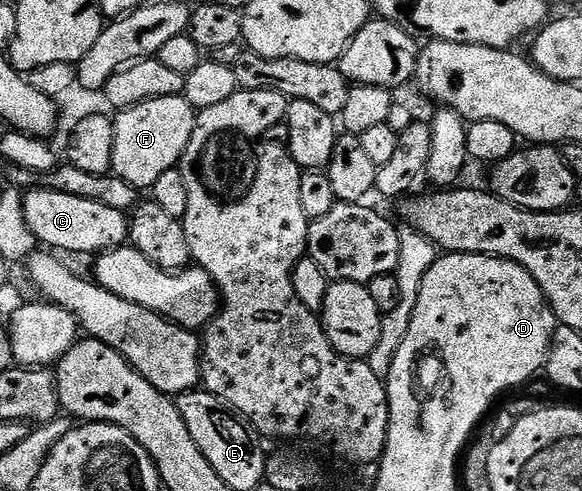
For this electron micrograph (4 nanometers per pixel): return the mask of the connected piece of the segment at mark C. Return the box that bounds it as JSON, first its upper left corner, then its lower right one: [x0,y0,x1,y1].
[22,187,130,256]

